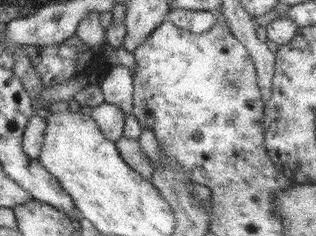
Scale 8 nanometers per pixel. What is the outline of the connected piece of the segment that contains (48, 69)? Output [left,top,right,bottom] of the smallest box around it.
[26,35,92,88]

